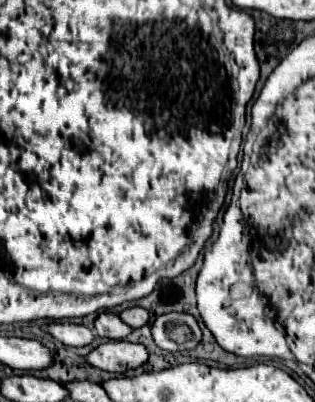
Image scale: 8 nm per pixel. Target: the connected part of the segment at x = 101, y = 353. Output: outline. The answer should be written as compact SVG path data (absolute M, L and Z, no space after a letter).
M110 341L100 347L96 347L88 355L90 365L112 371L112 373L124 373L130 369L138 369L148 361L148 351L140 343L130 341Z

